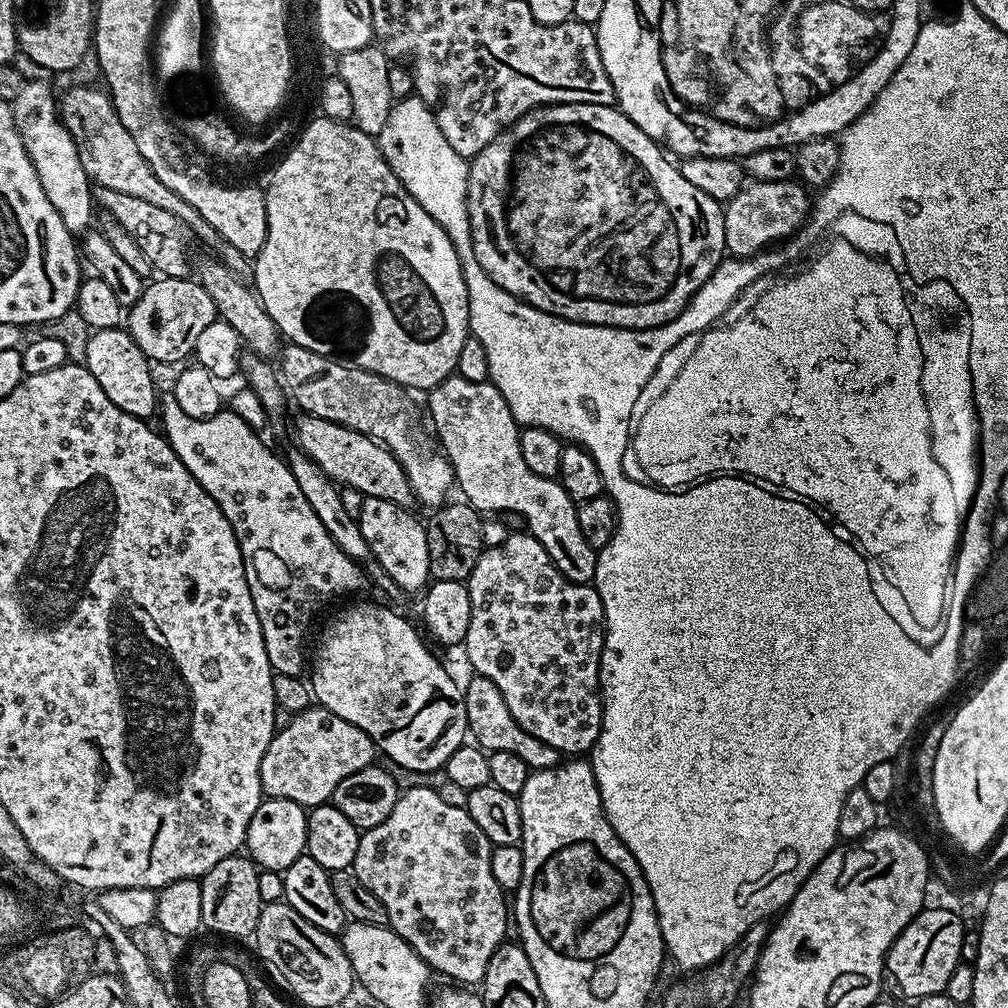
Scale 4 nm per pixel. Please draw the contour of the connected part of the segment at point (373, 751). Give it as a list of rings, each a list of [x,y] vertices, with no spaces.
[[[313,706],[304,712],[297,712],[291,717],[288,725],[281,727],[273,736],[260,767],[260,791],[268,798],[286,798],[290,802],[298,802],[306,810],[318,807],[331,801],[334,790],[342,778],[350,778],[363,768],[373,767],[378,756],[378,749],[372,739],[358,726],[338,718],[330,710]]]

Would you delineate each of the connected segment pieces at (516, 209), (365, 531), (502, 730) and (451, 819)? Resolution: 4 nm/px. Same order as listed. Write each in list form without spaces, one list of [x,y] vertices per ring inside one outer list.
[[[549,104],[535,108],[533,112],[527,112],[522,118],[515,120],[502,134],[498,134],[498,138],[494,138],[494,142],[490,142],[490,146],[486,146],[486,150],[482,150],[477,156],[471,157],[468,166],[468,217],[470,218],[472,241],[474,242],[474,254],[482,266],[482,270],[486,270],[488,277],[511,296],[523,300],[525,304],[534,306],[538,310],[549,312],[552,316],[560,316],[564,320],[576,320],[579,324],[604,324],[607,328],[638,329],[657,328],[670,322],[683,308],[688,307],[693,294],[705,284],[710,278],[710,274],[714,274],[720,261],[725,259],[726,252],[724,246],[724,208],[721,201],[710,198],[710,194],[702,194],[702,190],[698,190],[698,186],[686,182],[686,178],[682,178],[679,167],[675,163],[671,164],[667,158],[669,159],[661,145],[650,139],[641,128],[634,126],[634,122],[630,122],[628,115],[621,112],[619,107],[611,104]]]
[[[365,496],[362,514],[358,517],[362,538],[366,538],[366,546],[370,546],[372,559],[378,561],[382,570],[386,570],[386,574],[396,583],[401,593],[419,593],[430,580],[430,554],[426,542],[428,530],[425,521],[419,520],[414,513],[415,511],[394,502],[386,502],[386,498]]]
[[[473,675],[471,679],[462,688],[471,739],[487,753],[505,752],[522,758],[529,770],[555,769],[561,763],[562,754],[554,750],[554,746],[546,746],[546,742],[526,734],[526,730],[522,730],[518,722],[514,722],[514,714],[510,714],[506,698],[502,698],[502,690],[498,690],[498,686],[490,682],[490,678]]]
[[[411,788],[408,791],[401,791],[398,802],[394,806],[394,810],[390,810],[386,822],[361,831],[358,854],[354,858],[351,871],[356,873],[358,882],[362,882],[362,886],[366,886],[366,890],[373,892],[378,897],[378,902],[382,902],[382,906],[386,906],[388,924],[392,931],[397,932],[427,962],[433,973],[441,972],[442,975],[449,976],[452,979],[449,981],[460,986],[476,986],[483,981],[486,966],[490,962],[494,950],[498,950],[498,946],[505,943],[507,916],[510,913],[510,908],[509,905],[504,903],[504,889],[498,886],[498,882],[494,878],[494,870],[492,869],[492,850],[494,846],[486,838],[486,834],[482,834],[482,830],[478,830],[478,822],[474,822],[474,818],[470,818],[467,807],[460,805],[459,808],[458,805],[443,800],[442,796],[439,791],[426,788]]]

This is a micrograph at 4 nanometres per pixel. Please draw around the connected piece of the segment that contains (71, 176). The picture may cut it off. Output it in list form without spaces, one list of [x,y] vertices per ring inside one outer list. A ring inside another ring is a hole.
[[[45,80],[27,81],[24,90],[11,103],[12,116],[39,174],[46,198],[58,211],[68,232],[78,236],[91,227],[94,188],[82,166],[72,135],[61,119],[58,98],[54,96],[50,85]]]

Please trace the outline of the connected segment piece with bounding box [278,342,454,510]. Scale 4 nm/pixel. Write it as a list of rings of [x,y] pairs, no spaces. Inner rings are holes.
[[[291,342],[283,345],[278,357],[278,372],[282,377],[282,383],[291,403],[293,400],[301,408],[299,410],[301,413],[317,416],[323,420],[332,420],[335,424],[341,424],[344,428],[361,432],[363,436],[371,436],[372,439],[389,448],[394,454],[394,458],[398,458],[402,470],[410,482],[412,492],[421,505],[423,503],[429,504],[429,509],[435,510],[449,499],[448,491],[453,491],[454,488],[452,464],[438,447],[437,441],[426,423],[426,416],[421,405],[419,408],[408,397],[411,395],[400,384],[390,382],[370,370],[356,368],[353,364],[339,358],[314,354],[314,350],[306,350]]]

